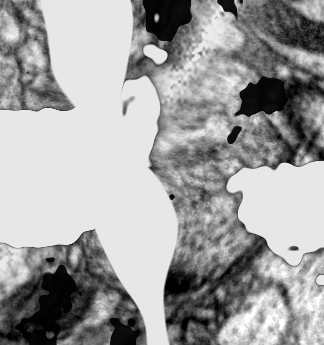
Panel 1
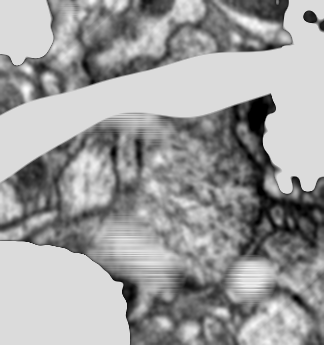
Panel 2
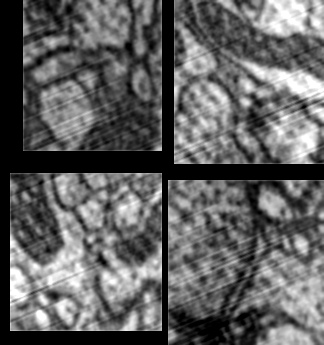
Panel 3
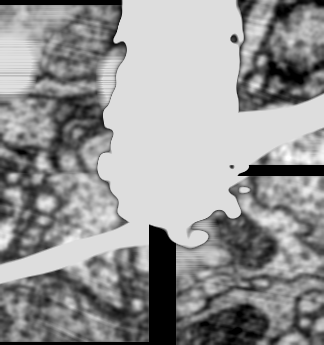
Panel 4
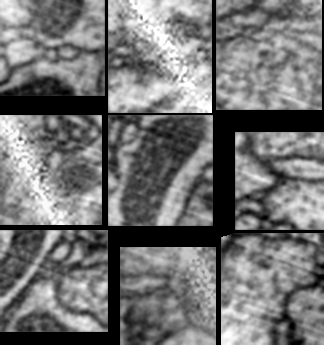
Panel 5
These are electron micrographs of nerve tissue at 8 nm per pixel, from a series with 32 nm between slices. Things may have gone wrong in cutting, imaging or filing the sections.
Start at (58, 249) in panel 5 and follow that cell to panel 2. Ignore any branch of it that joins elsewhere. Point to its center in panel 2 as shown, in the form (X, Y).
(236, 37)

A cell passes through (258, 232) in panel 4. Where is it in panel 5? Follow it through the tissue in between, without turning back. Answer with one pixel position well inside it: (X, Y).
(71, 3)

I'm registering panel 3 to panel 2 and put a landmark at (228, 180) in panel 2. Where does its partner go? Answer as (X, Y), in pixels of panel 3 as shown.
(221, 199)

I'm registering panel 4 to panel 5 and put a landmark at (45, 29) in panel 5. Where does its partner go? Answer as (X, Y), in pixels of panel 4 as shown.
(242, 266)

